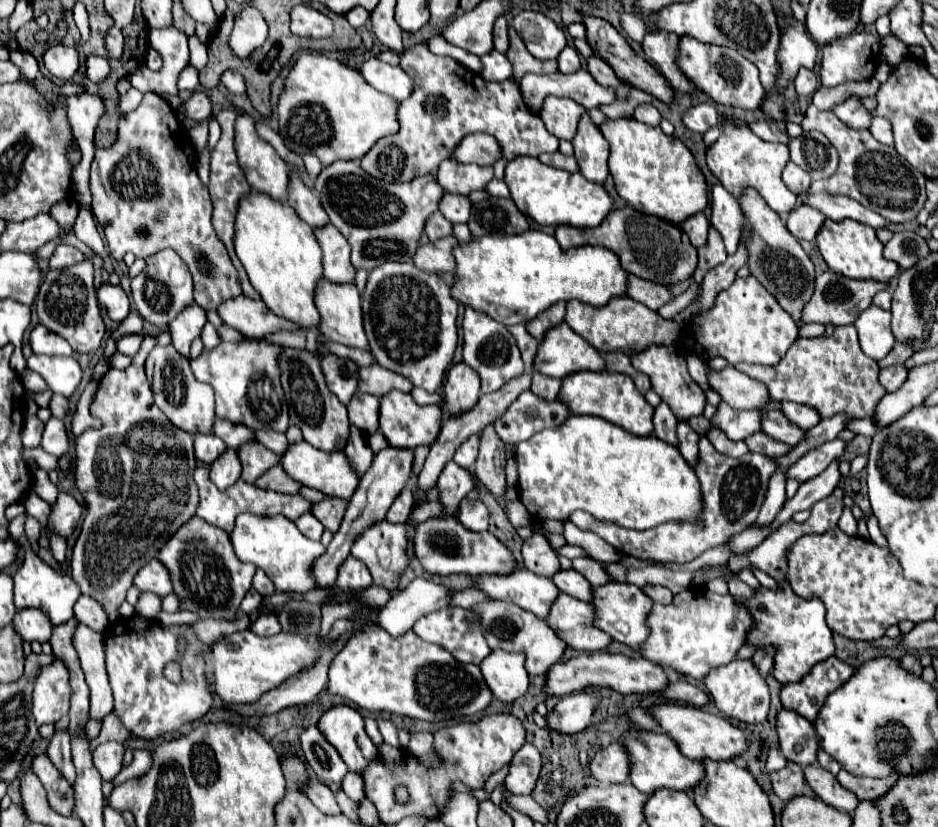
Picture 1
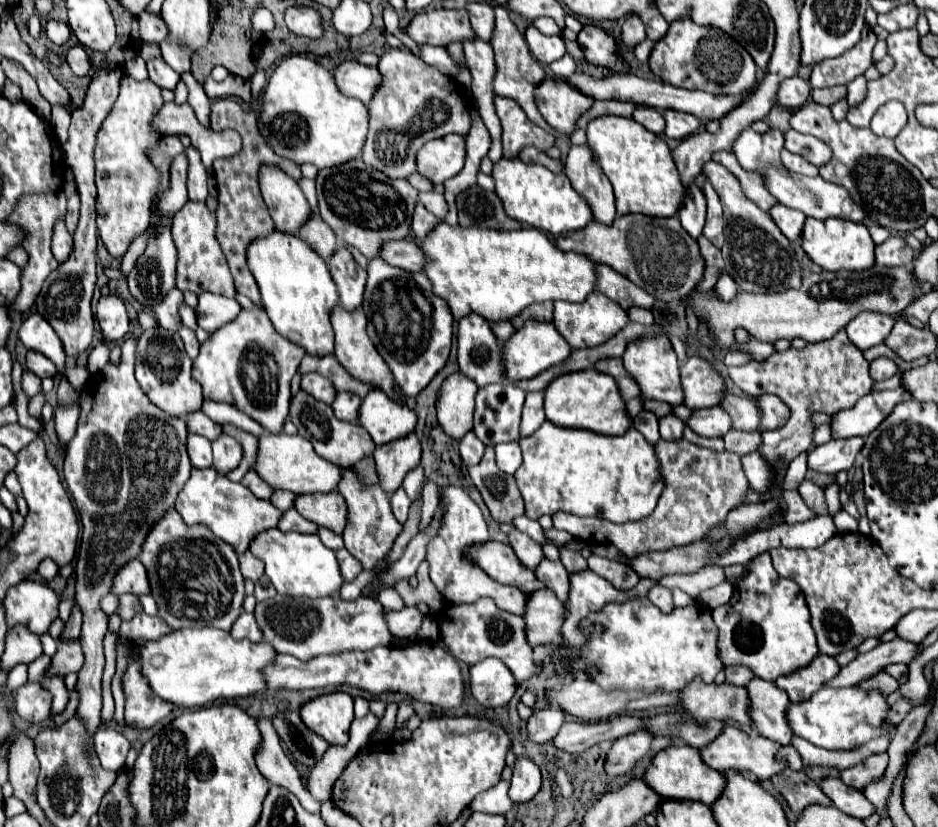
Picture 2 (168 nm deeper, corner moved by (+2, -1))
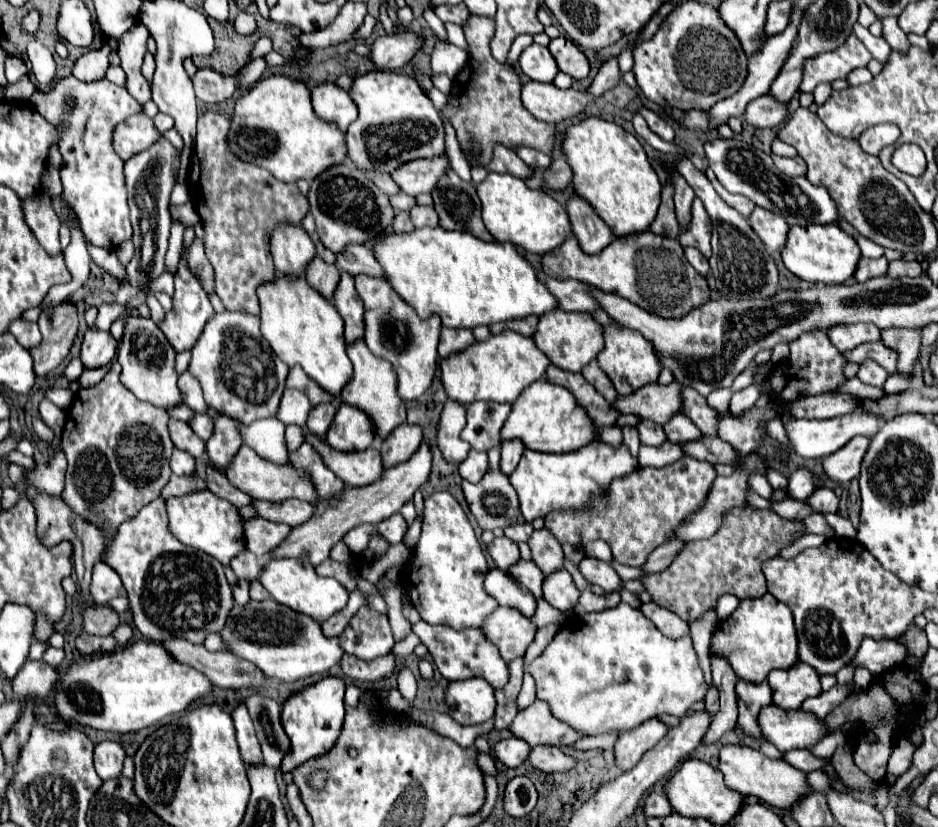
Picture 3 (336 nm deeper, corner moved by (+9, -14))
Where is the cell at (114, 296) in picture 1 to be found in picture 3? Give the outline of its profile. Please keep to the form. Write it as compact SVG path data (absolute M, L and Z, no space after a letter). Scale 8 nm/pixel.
M88 330L84 334L84 342L80 348L80 360L86 370L102 368L112 362L116 356L116 340L110 336L110 332L102 330Z

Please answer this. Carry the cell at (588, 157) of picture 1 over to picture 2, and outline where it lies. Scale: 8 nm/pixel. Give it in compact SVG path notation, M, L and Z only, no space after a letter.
M573 145L565 161L565 173L575 191L579 191L593 209L593 217L601 223L615 219L615 199L609 179L599 171L595 155L587 145Z

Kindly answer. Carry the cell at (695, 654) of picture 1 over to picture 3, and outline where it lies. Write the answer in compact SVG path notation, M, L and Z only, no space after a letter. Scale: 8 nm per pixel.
M624 602L616 608L568 618L546 650L530 662L528 672L536 682L536 698L544 700L558 720L582 736L598 736L614 730L622 734L658 714L684 716L688 708L694 702L704 700L708 692L692 640L666 638L638 608Z

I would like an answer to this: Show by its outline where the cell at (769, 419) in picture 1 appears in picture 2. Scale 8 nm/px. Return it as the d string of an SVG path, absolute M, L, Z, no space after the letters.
M727 393L721 407L731 415L735 429L761 431L759 429L759 407L755 407L753 399L745 399L745 397L737 397L733 393Z

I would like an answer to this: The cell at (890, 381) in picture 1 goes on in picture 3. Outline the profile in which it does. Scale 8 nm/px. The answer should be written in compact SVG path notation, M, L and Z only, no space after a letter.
M864 360L864 364L860 364L860 368L858 368L858 378L864 384L882 388L882 384L888 378L888 372L884 372L884 368L880 364L876 364L874 360Z

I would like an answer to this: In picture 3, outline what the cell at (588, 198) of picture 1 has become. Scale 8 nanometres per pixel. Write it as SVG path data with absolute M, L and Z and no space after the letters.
M494 174L476 186L482 202L482 220L496 242L510 242L524 252L546 254L558 248L568 236L572 236L566 210L548 194L530 190L520 178L510 174Z

